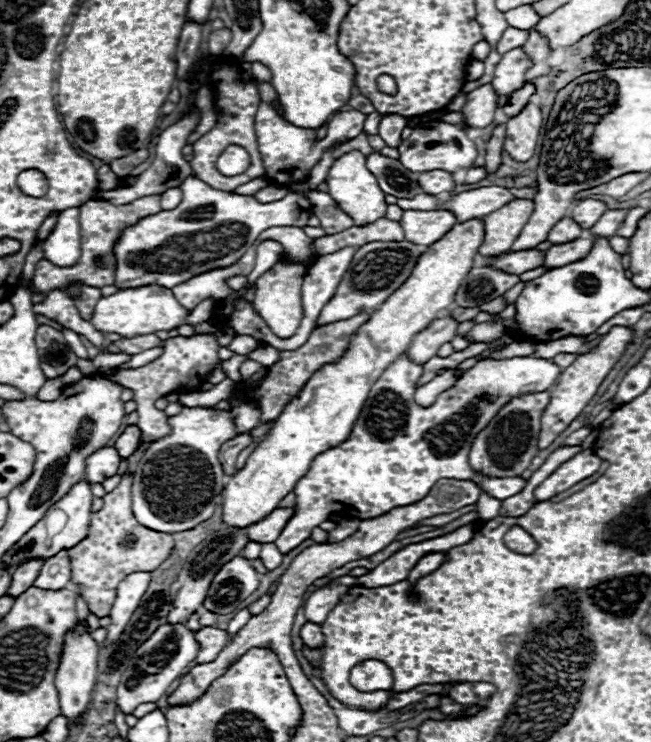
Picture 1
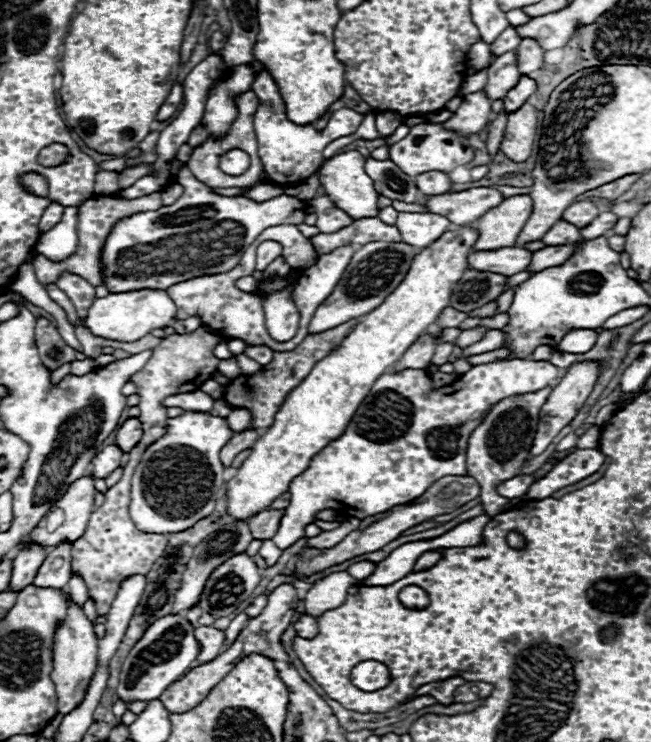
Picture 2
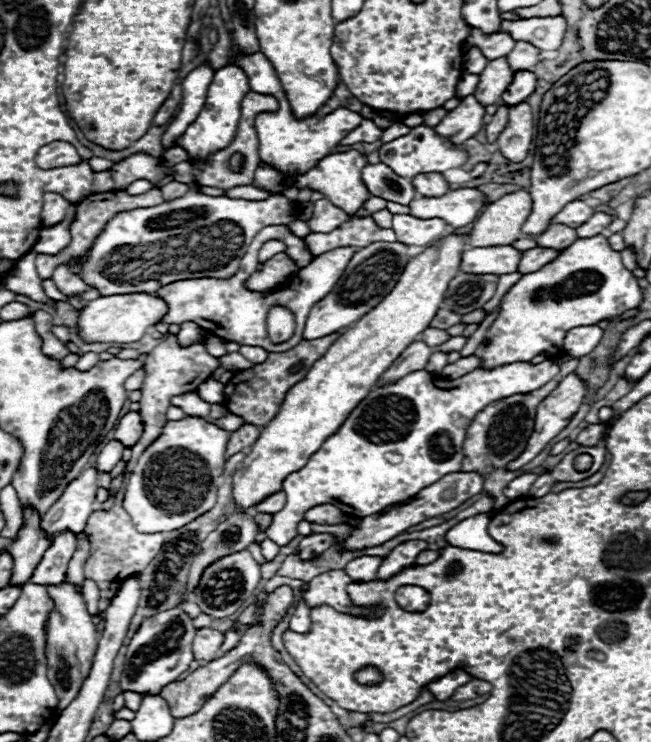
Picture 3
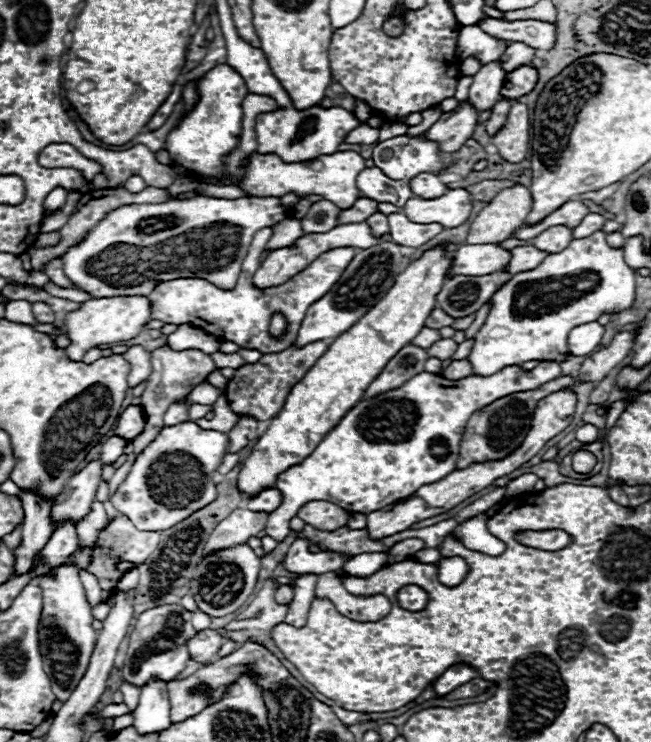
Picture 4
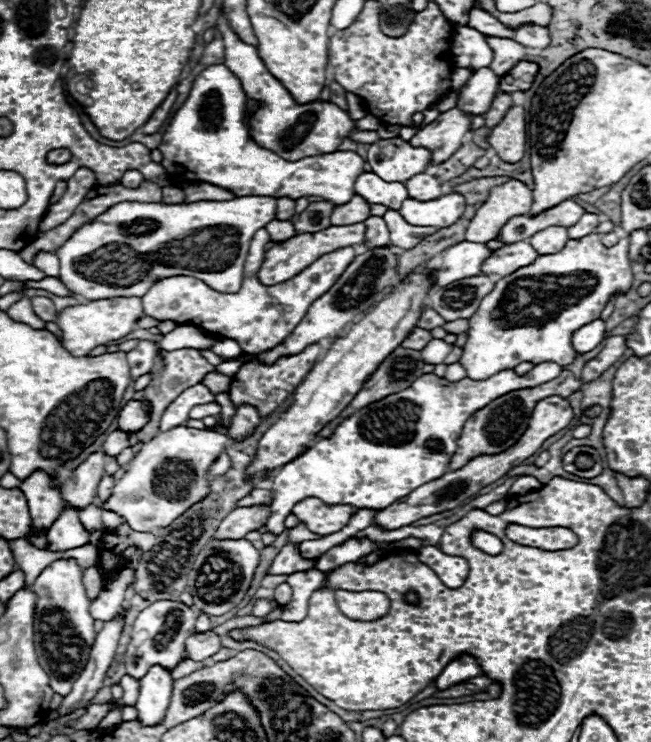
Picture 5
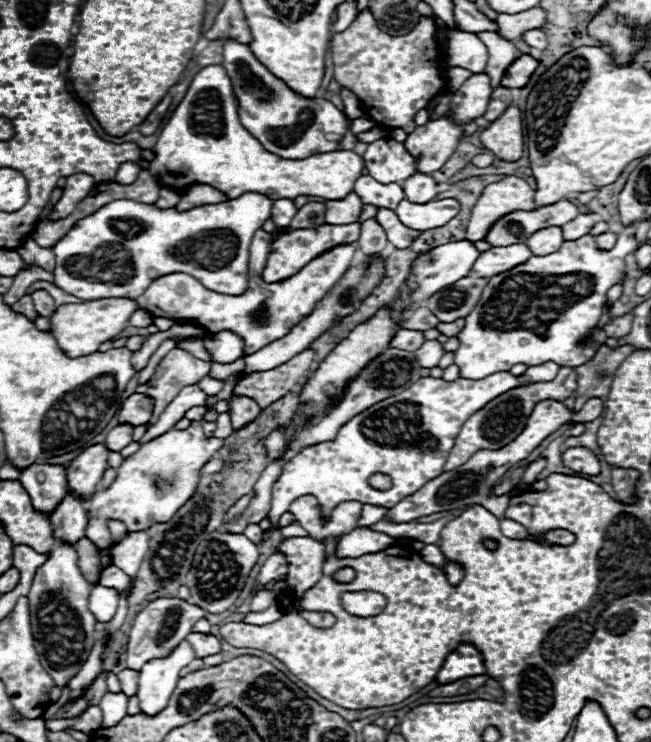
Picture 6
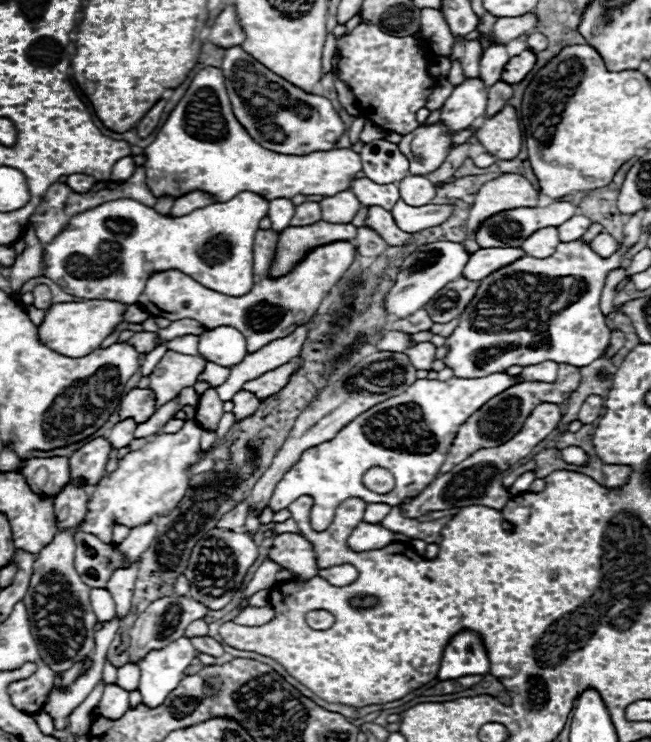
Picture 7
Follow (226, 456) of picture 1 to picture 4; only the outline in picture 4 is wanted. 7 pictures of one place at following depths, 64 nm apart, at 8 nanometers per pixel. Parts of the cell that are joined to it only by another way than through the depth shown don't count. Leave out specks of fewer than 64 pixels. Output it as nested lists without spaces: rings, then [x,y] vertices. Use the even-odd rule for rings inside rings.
[[[240,418],[238,424],[228,432],[228,452],[234,454],[234,452],[240,452],[242,448],[246,448],[246,444],[252,444],[260,438],[258,434],[258,422],[254,418]]]

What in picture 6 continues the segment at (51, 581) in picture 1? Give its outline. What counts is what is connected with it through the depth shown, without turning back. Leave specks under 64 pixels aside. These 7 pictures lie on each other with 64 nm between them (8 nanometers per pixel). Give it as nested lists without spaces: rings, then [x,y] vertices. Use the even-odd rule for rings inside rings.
[[[64,496],[58,504],[54,516],[50,518],[50,524],[54,528],[54,538],[62,544],[76,544],[86,534],[86,510],[84,500],[76,496]]]

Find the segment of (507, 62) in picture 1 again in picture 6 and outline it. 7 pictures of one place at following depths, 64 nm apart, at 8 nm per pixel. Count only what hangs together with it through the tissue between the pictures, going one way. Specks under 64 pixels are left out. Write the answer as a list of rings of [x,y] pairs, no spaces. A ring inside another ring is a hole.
[[[486,72],[472,74],[454,94],[450,102],[450,112],[454,114],[454,120],[458,124],[470,122],[474,118],[484,116],[488,102],[490,102],[490,92],[492,92],[490,76]]]

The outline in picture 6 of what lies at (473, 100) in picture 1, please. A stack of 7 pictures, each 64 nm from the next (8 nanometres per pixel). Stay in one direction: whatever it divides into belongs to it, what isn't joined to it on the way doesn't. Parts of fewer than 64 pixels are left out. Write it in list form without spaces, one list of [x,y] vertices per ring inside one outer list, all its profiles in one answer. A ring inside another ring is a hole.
[[[440,116],[438,120],[430,120],[424,126],[418,126],[408,134],[404,146],[416,156],[422,154],[418,162],[418,170],[428,174],[440,170],[444,162],[454,154],[460,144],[464,128],[452,122],[448,116]]]

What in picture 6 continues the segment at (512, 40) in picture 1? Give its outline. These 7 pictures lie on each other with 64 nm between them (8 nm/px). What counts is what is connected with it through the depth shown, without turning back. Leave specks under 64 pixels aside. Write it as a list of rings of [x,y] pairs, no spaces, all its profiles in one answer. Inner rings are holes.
[[[450,30],[448,38],[448,64],[460,66],[470,70],[472,74],[478,74],[484,70],[488,62],[488,48],[474,32],[464,30]]]

